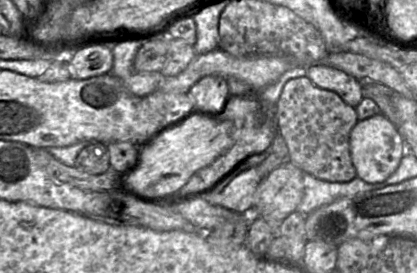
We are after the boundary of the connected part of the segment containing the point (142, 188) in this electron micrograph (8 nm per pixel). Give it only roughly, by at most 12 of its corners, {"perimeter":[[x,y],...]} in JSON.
{"perimeter":[[192,115],[138,144],[117,187],[170,196],[233,144],[231,121]]}

